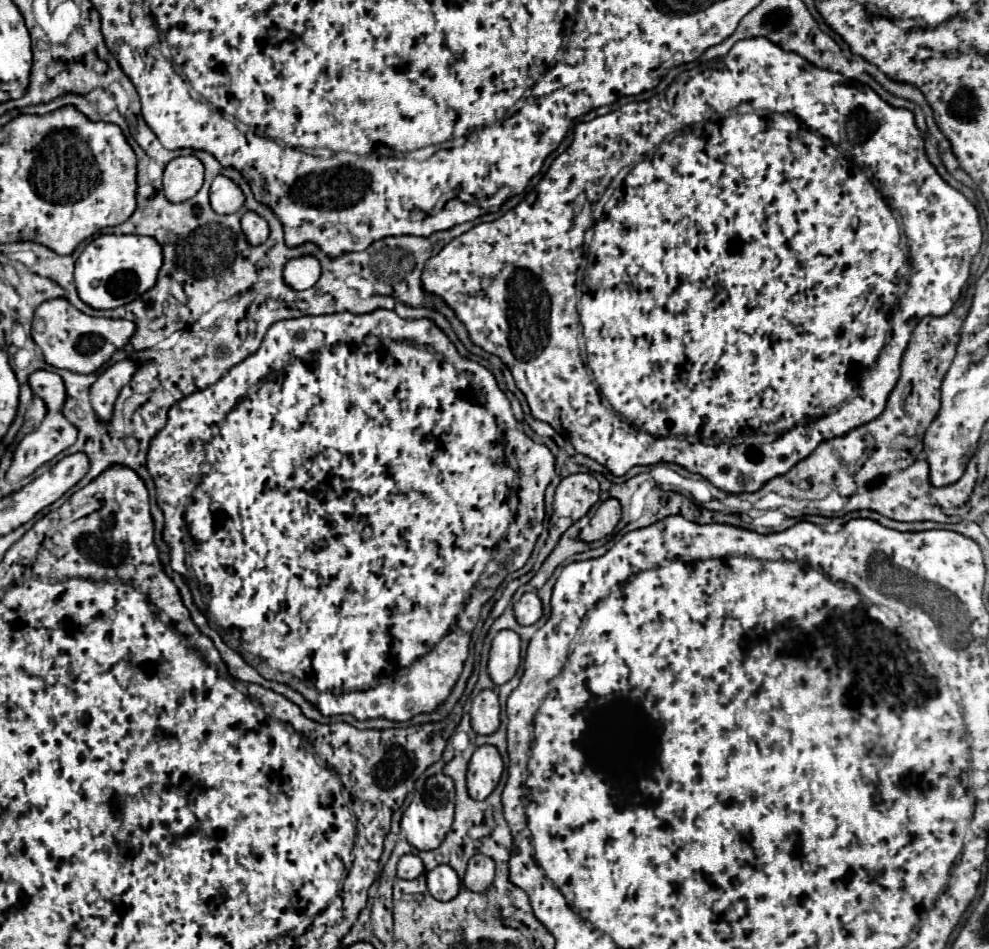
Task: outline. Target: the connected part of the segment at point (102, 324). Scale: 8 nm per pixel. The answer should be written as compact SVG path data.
M66 299L44 301L32 321L32 339L42 349L48 365L58 369L68 369L74 373L94 373L100 369L116 349L122 349L134 333L134 323L124 319L106 319L106 317L88 317L70 305Z

